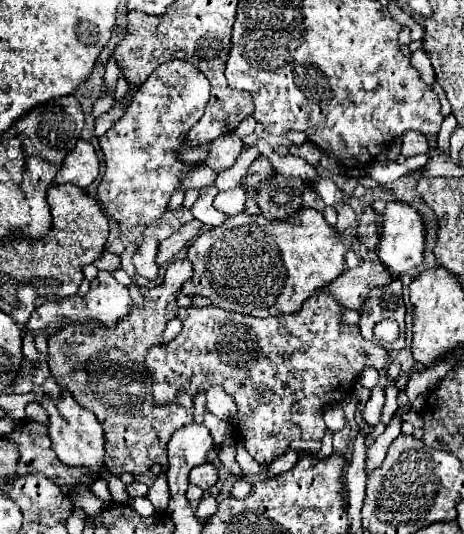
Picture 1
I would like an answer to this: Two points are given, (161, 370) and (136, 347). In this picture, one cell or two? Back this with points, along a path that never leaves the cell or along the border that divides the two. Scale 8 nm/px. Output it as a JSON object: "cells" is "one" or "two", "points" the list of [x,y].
{"cells":"two","points":[[164,344],[162,346],[149,348],[149,351],[145,356],[145,366],[148,366],[149,374],[152,374],[153,397]]}

